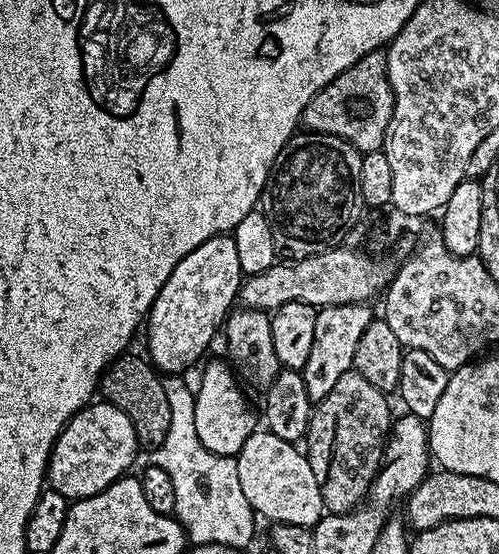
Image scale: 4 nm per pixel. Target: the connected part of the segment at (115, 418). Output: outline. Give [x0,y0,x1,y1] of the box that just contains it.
[46,403,140,502]

